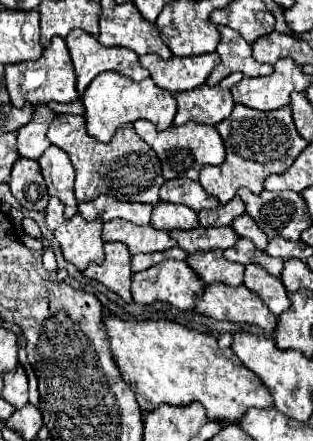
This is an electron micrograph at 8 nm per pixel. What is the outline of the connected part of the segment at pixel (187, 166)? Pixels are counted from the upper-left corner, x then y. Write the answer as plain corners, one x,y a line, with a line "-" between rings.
135,120
133,128
157,152
161,166
163,166
163,176
167,180
169,178
197,180
201,166
207,166
207,164
217,166
217,164
223,164
223,160
225,160
225,146
223,146
223,140
221,140
219,132
215,130
215,126
187,122
183,126
169,126
167,130
157,130
155,124
151,124
149,120

